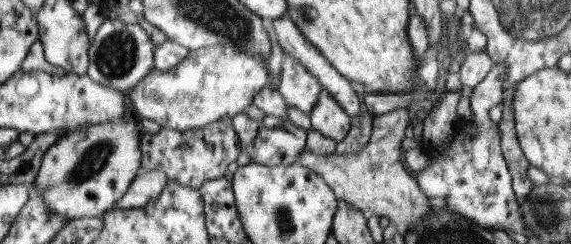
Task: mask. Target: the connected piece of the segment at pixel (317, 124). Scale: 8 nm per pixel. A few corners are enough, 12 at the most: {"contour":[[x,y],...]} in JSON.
{"contour":[[326,89],[309,118],[313,129],[336,142],[351,118]]}

